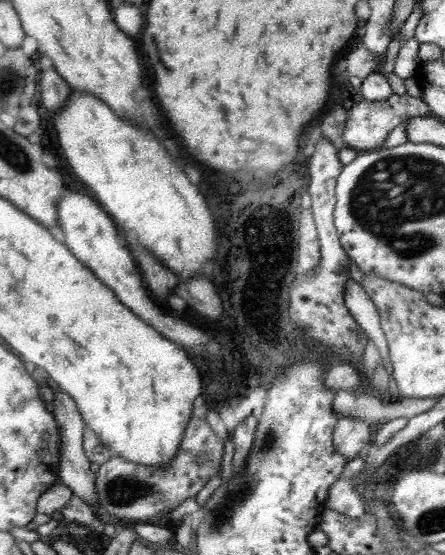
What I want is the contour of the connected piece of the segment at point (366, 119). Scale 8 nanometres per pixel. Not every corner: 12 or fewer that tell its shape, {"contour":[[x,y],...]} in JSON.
{"contour":[[393,93],[349,110],[342,141],[356,151],[376,151],[388,133],[427,103]]}

